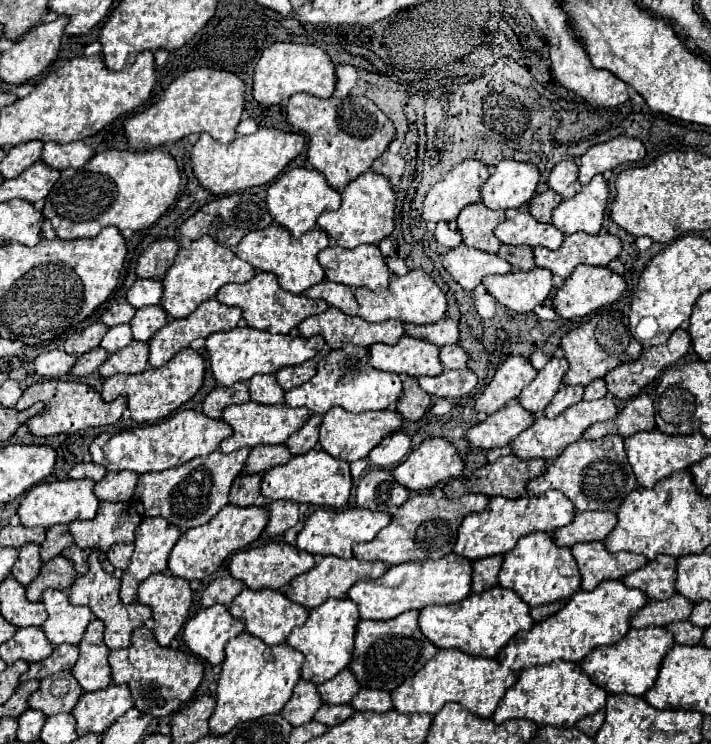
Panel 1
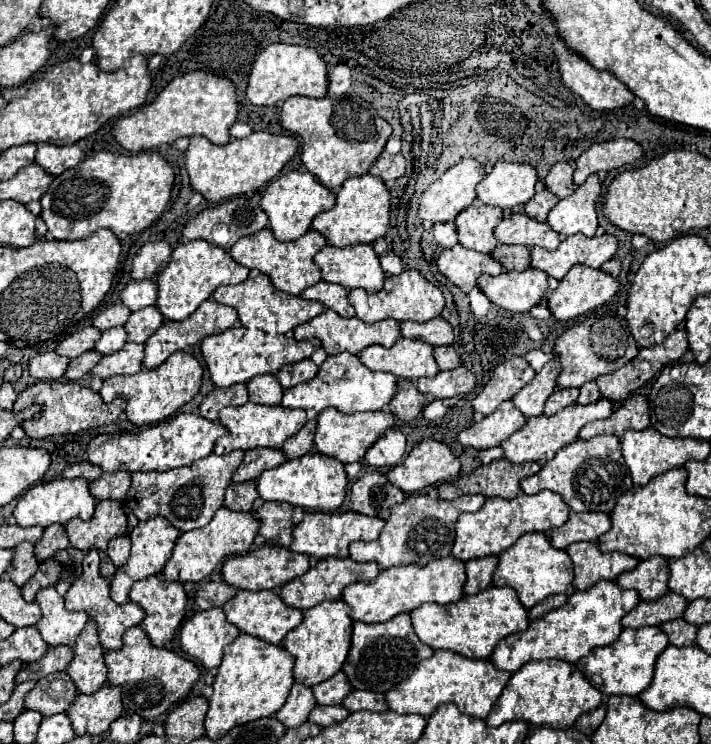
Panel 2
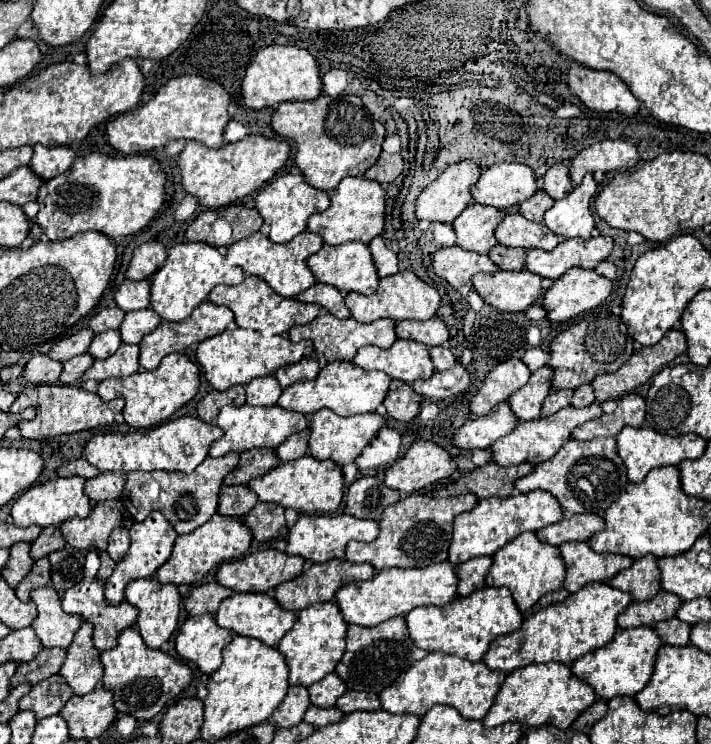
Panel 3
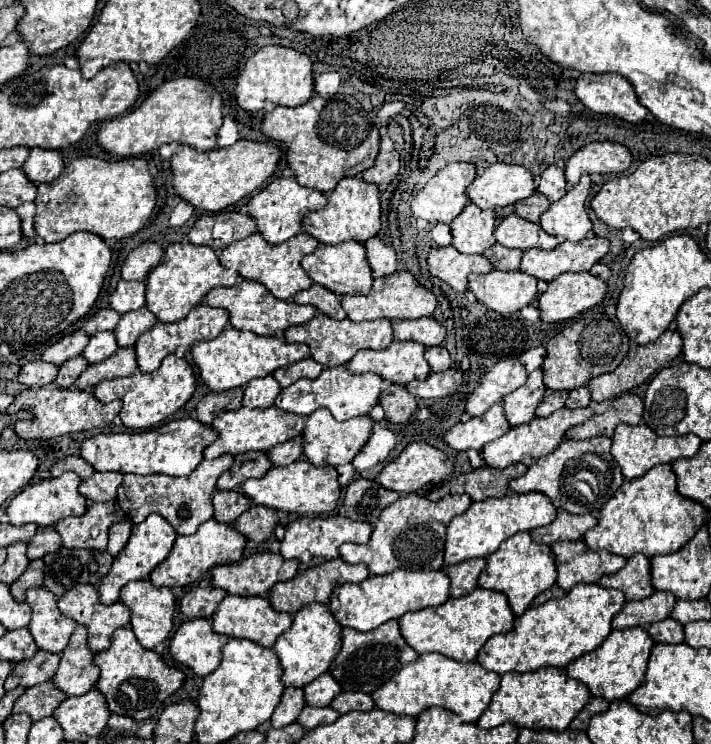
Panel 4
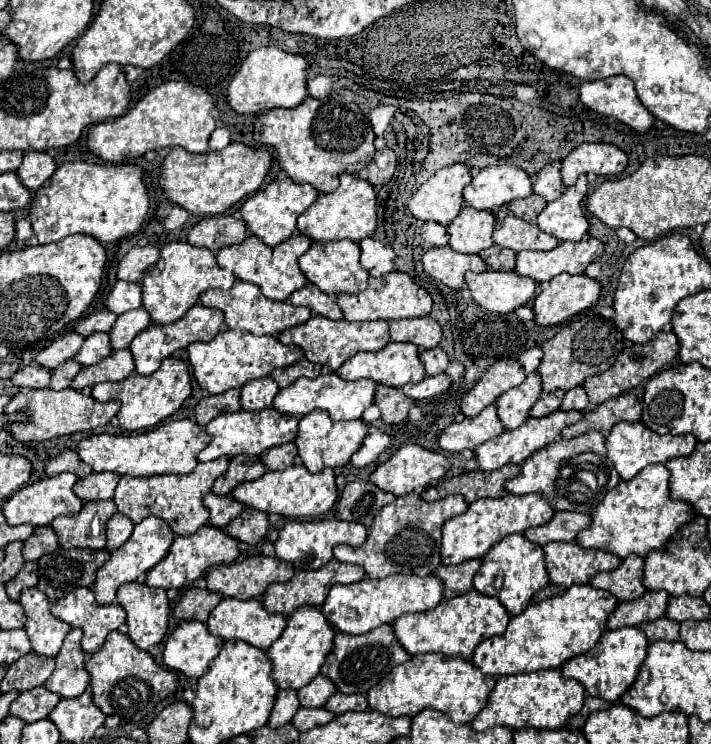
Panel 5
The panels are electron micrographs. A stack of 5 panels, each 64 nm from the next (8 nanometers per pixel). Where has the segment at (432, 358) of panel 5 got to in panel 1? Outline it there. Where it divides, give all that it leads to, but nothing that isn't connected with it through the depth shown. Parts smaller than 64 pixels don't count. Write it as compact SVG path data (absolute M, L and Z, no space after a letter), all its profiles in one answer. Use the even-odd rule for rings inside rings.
M448 344L440 348L440 360L444 368L454 370L454 368L466 368L468 366L468 352L460 344Z

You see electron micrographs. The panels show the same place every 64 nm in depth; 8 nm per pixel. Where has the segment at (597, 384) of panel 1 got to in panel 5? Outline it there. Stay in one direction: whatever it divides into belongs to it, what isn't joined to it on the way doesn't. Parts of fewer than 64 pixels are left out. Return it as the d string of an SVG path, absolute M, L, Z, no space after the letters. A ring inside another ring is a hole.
M578 386L566 392L560 410L586 410L586 406L588 406L588 394L584 392L582 386Z

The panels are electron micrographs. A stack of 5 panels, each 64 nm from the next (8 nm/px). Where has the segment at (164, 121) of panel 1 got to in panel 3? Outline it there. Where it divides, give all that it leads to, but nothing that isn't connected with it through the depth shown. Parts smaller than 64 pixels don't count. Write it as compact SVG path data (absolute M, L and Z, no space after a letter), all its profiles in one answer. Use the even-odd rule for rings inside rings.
M188 74L172 78L156 92L152 100L108 122L108 142L122 154L150 152L164 146L166 140L176 138L200 140L210 148L220 148L224 144L224 128L230 122L230 100L232 98L222 84L204 76Z

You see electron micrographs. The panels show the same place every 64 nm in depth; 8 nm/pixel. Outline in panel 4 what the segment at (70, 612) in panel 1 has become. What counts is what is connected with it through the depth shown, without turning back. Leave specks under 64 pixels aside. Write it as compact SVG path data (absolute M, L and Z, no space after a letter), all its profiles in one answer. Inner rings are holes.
M30 588L26 592L26 602L32 606L34 614L28 624L40 650L62 652L76 628L76 622L58 610L58 600L46 588Z

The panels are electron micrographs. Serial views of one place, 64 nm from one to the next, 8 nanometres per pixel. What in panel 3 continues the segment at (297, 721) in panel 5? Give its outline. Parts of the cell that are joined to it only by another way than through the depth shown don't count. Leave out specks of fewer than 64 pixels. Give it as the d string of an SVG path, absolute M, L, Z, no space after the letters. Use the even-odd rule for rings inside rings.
M310 706L308 712L304 714L304 722L320 728L320 726L328 726L332 722L340 722L344 718L344 712L340 712L336 706L332 708L320 708L320 706Z

